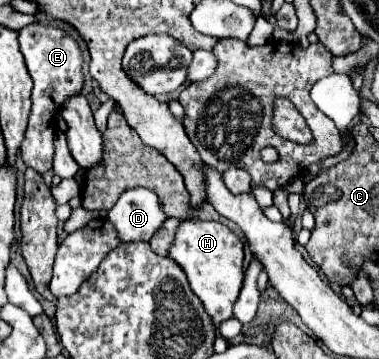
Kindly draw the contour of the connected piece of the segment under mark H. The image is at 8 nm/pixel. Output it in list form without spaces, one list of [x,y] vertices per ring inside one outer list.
[[[189,219],[181,223],[173,249],[169,249],[169,257],[173,257],[173,261],[185,271],[193,293],[201,299],[215,329],[219,329],[223,321],[233,317],[233,305],[239,297],[245,277],[243,269],[245,251],[243,251],[243,241],[229,227],[215,221]]]

